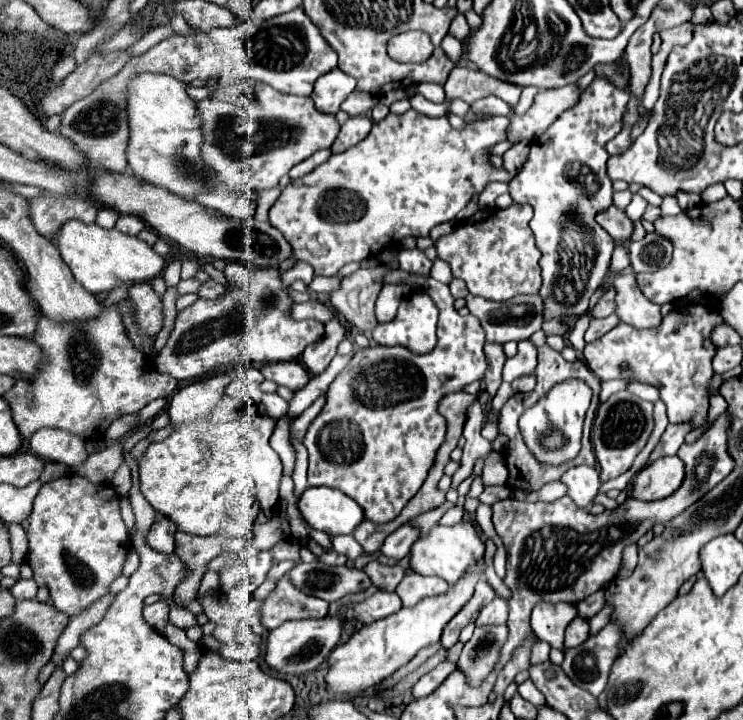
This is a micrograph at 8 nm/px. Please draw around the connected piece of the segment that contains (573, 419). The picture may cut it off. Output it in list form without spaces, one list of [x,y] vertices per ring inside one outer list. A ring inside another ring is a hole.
[[[566,380],[558,386],[554,386],[536,406],[528,408],[522,416],[520,416],[520,430],[524,436],[524,442],[528,444],[528,448],[536,454],[536,458],[542,464],[560,464],[566,460],[572,460],[578,452],[580,452],[580,438],[582,438],[582,420],[584,414],[590,406],[590,398],[592,398],[592,390],[586,382],[582,380]],[[548,426],[560,426],[560,432],[564,436],[564,448],[556,448],[556,450],[546,450],[540,444],[540,438],[546,434]]]

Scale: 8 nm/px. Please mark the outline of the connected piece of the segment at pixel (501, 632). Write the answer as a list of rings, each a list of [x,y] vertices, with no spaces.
[[[506,624],[500,626],[478,626],[474,630],[474,636],[464,644],[460,660],[458,660],[458,670],[468,676],[468,684],[476,686],[486,680],[486,676],[494,670],[500,648],[506,642],[508,628]]]

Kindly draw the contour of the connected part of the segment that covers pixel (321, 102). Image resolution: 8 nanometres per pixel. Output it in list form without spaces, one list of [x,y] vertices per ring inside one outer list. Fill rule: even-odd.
[[[334,68],[328,76],[320,76],[316,80],[310,98],[314,100],[318,112],[336,114],[340,110],[340,104],[354,88],[356,88],[356,80],[346,72],[342,72],[340,68]]]

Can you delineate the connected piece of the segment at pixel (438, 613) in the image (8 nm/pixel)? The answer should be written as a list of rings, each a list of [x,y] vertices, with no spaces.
[[[484,562],[472,566],[470,574],[466,574],[458,584],[450,586],[446,594],[424,598],[414,608],[402,608],[402,612],[396,612],[388,618],[362,626],[358,632],[350,636],[348,642],[344,642],[342,646],[336,646],[330,652],[326,688],[334,694],[344,694],[344,696],[360,694],[368,686],[374,686],[380,680],[394,674],[400,666],[410,662],[420,648],[440,640],[442,628],[472,598],[474,586],[482,576],[484,576]]]

